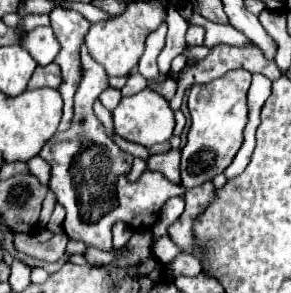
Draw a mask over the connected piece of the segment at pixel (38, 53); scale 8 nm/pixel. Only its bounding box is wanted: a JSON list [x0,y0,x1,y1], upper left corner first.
[22,26,60,64]

